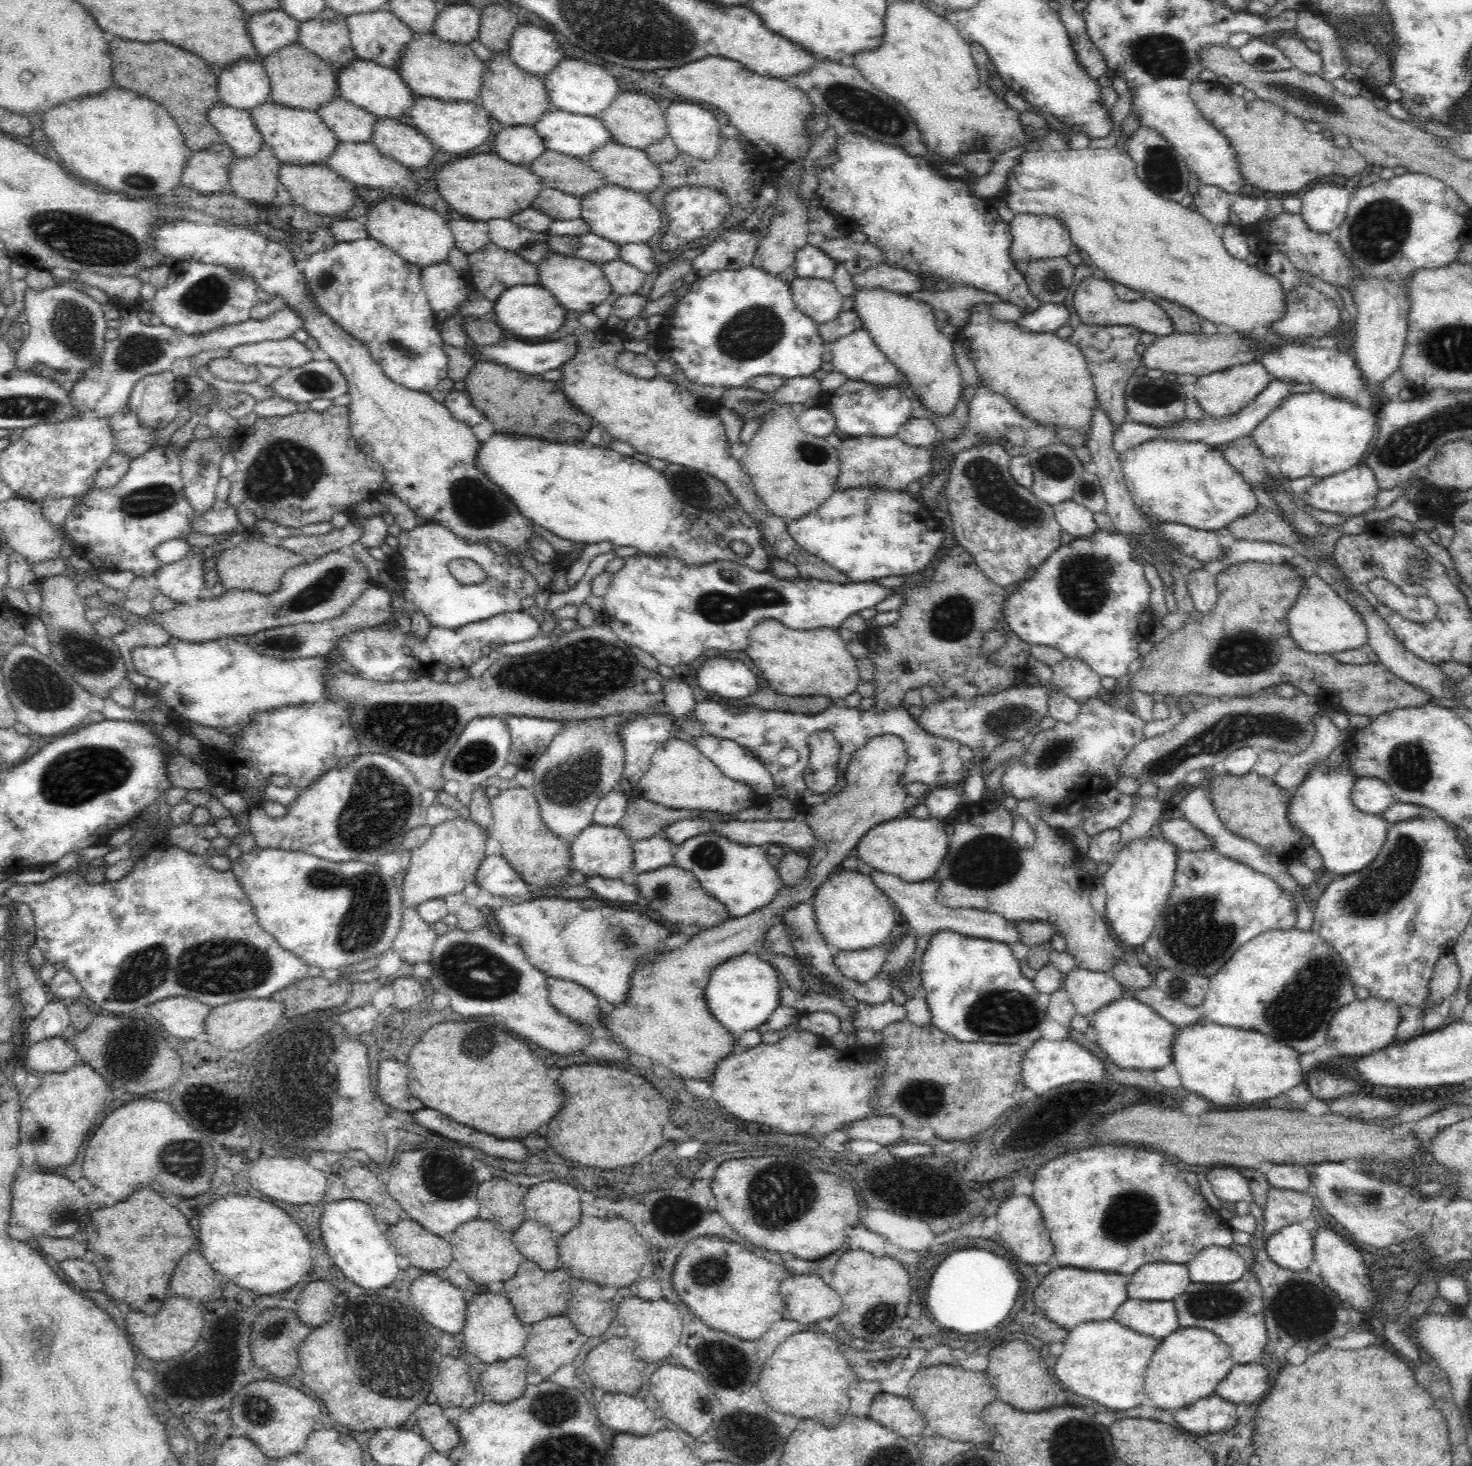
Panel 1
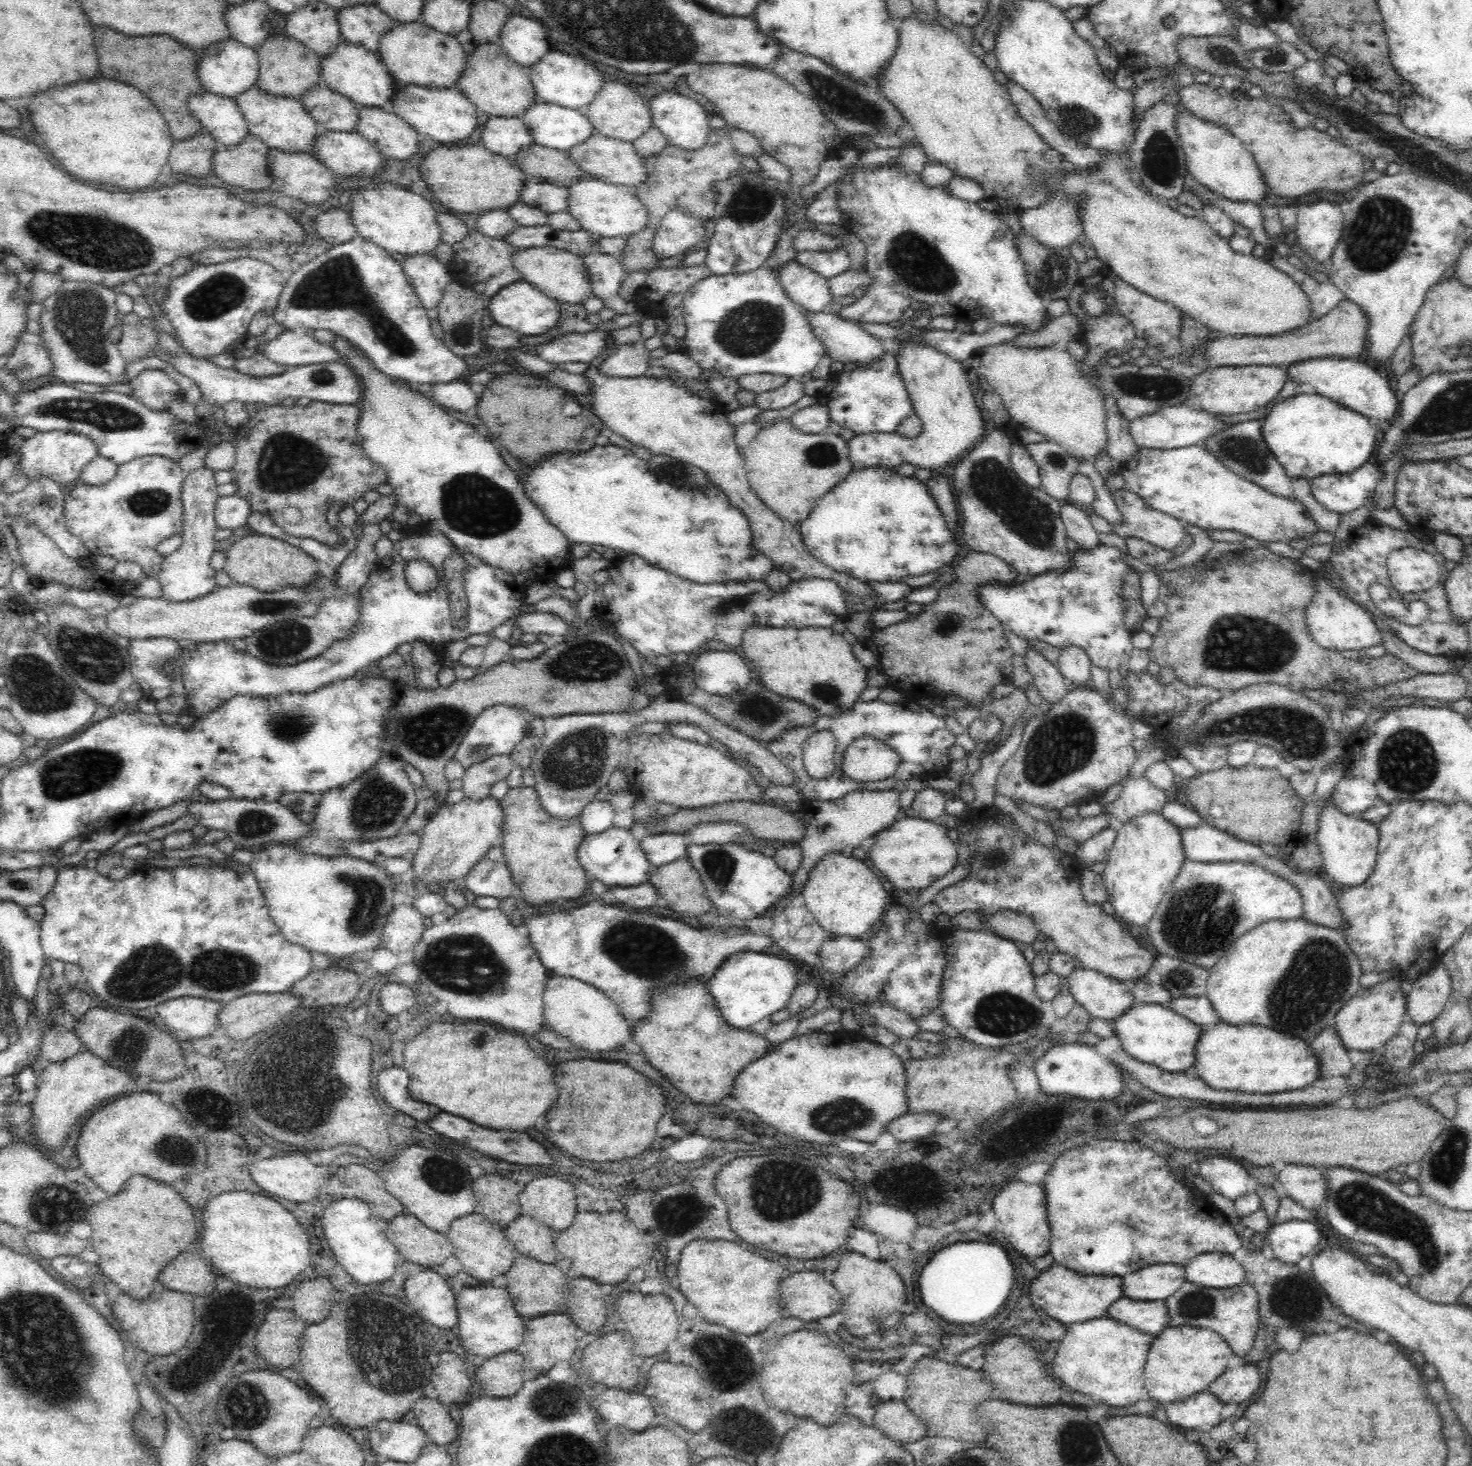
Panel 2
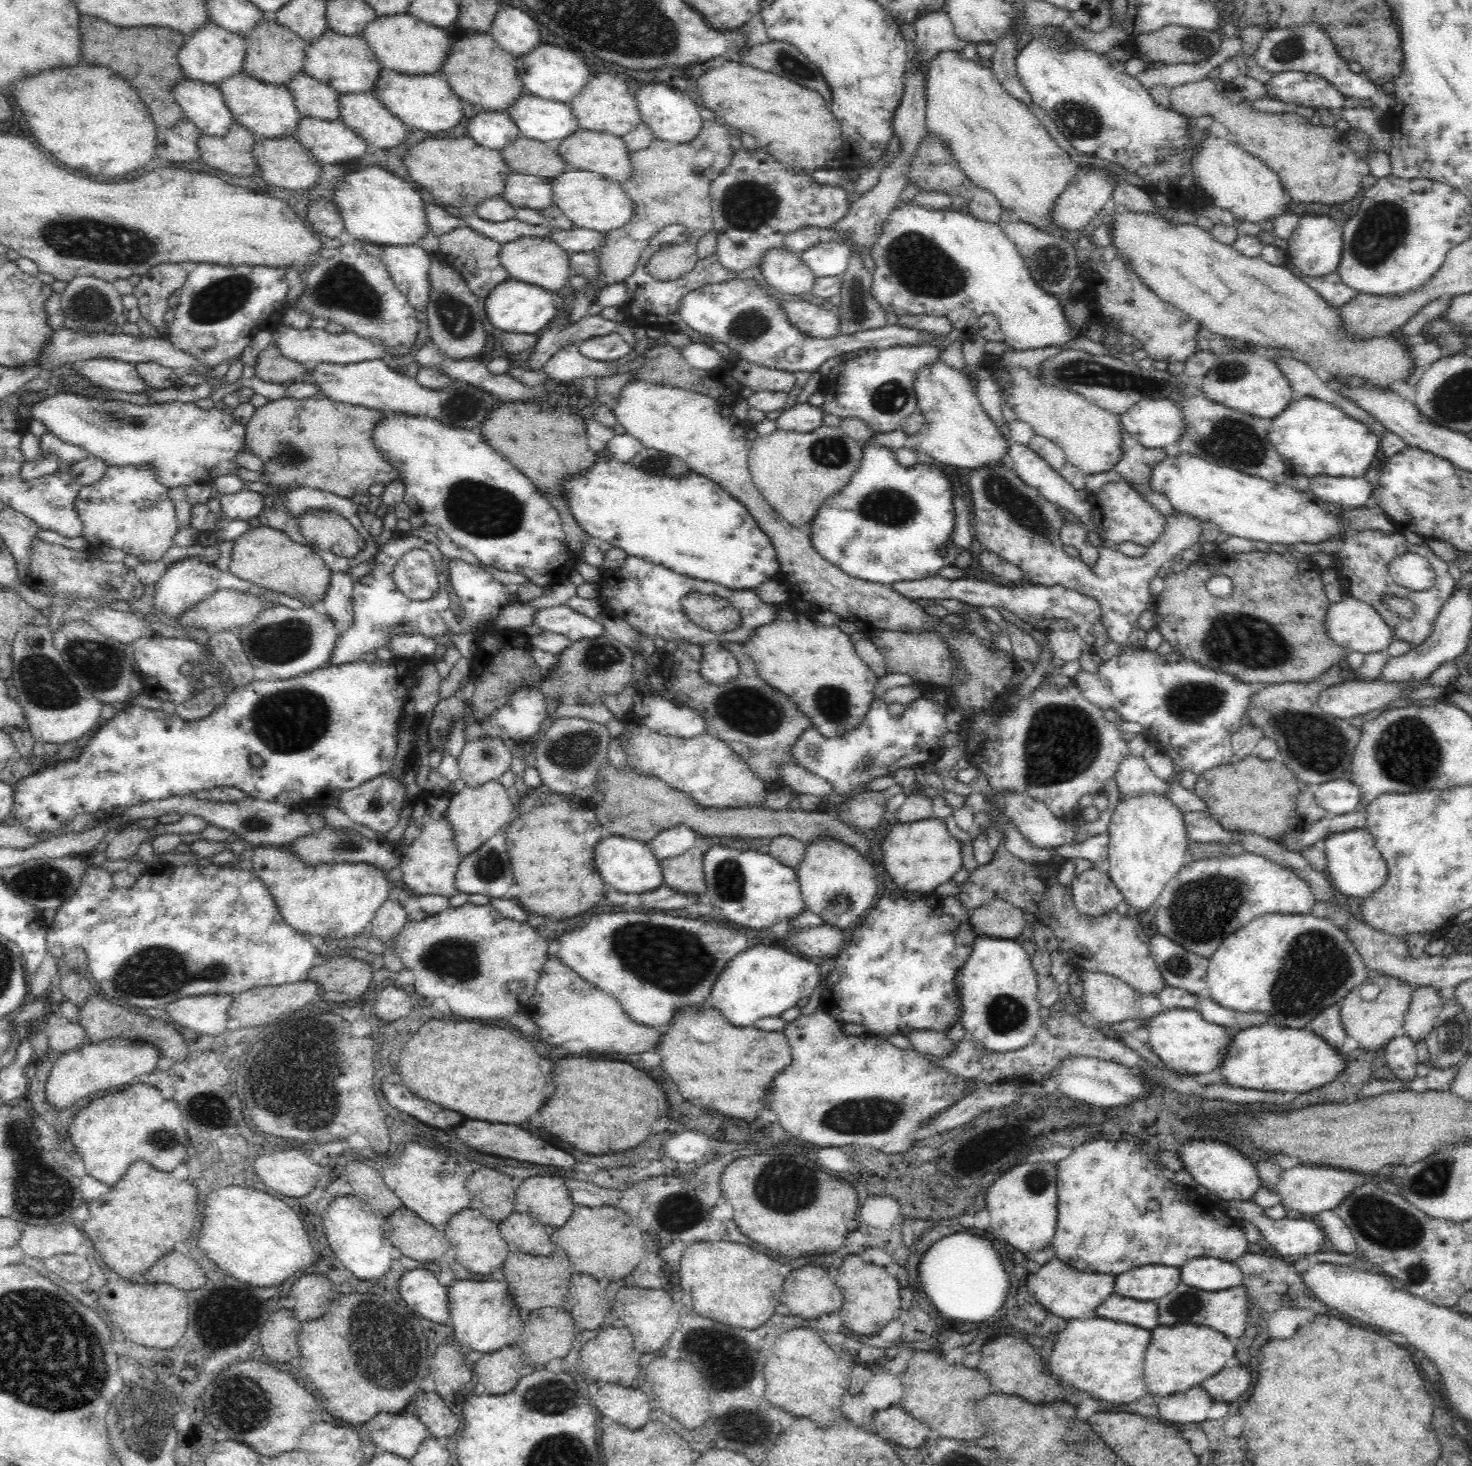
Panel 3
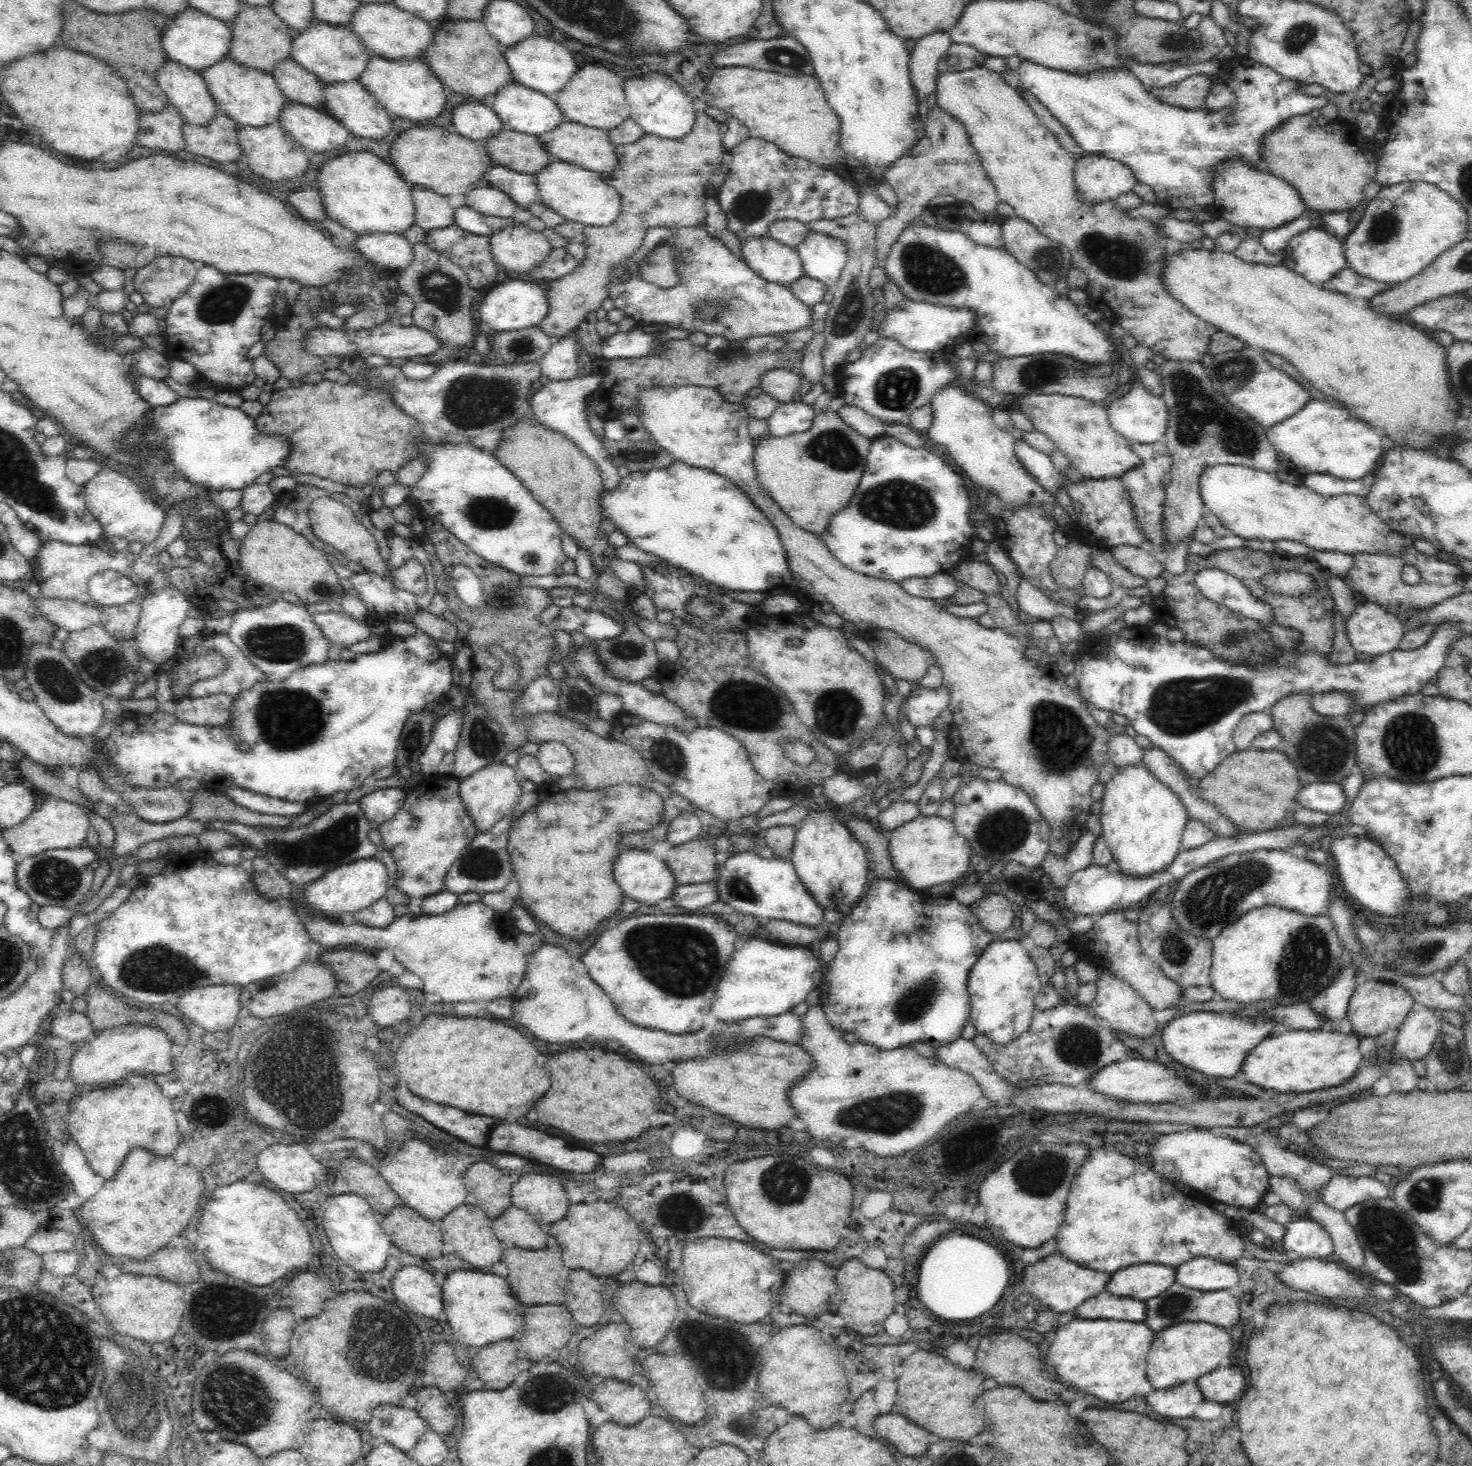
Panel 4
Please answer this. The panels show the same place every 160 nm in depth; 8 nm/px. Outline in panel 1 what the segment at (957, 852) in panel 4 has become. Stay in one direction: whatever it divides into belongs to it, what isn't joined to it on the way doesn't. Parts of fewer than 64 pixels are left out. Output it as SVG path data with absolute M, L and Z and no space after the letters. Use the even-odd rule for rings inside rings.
M912 813L898 816L871 827L856 844L854 853L871 868L895 874L904 882L928 881L948 852L949 837L945 825L940 819L918 819Z

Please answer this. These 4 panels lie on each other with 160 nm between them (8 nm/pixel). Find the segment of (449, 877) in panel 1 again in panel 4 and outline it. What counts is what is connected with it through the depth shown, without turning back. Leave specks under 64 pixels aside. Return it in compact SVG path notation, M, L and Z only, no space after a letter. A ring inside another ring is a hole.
M505 763L488 765L468 778L459 779L458 795L476 827L476 834L490 830L499 820L512 812L522 792L520 786L521 782L515 777L515 769Z

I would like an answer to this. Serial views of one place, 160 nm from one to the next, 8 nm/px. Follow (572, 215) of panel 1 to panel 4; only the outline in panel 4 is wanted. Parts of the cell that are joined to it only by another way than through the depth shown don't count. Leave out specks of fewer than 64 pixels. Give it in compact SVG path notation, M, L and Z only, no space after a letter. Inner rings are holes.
M492 165L484 175L492 187L504 191L519 207L529 207L540 200L535 175L514 172L508 167Z

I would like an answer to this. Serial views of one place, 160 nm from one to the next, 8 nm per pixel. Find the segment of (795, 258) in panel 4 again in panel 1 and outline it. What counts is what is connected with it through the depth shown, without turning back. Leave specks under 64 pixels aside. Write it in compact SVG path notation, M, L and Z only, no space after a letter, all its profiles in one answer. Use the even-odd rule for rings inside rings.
M796 277L790 288L798 310L818 325L834 320L842 312L843 296L831 280Z

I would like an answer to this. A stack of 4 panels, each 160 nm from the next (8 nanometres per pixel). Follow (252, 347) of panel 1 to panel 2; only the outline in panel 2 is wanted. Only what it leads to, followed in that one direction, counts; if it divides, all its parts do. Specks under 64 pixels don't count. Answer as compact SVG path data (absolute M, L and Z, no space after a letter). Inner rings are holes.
M285 330L259 350L272 362L292 368L318 362L341 361L344 357L332 345L314 341L312 335L304 331Z

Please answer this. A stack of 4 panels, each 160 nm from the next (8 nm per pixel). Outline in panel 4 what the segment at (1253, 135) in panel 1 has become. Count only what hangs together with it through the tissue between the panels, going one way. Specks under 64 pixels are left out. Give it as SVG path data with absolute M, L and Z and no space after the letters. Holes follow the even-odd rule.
M1196 74L1166 88L1150 89L1150 92L1170 106L1198 110L1205 108L1206 97L1214 84L1213 77ZM1298 114L1260 138L1260 155L1268 171L1289 182L1308 208L1339 213L1356 208L1364 186L1375 180L1374 145L1362 135L1353 121L1352 126L1328 122L1322 127L1310 114Z

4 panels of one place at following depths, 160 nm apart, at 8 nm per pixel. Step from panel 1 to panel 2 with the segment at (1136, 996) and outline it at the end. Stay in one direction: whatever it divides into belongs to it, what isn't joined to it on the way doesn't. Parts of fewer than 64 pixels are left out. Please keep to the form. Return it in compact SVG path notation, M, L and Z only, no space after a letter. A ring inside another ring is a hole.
M1207 995L1197 997L1171 997L1170 1002L1165 1005L1170 1010L1186 1017L1188 1021L1200 1027L1212 1027L1216 1022L1220 1022L1218 1013L1210 1004Z

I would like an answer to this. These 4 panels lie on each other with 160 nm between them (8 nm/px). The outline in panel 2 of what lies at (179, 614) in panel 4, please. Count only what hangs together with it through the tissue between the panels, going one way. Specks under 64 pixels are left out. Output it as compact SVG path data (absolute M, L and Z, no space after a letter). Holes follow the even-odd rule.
M199 467L186 474L182 484L181 500L183 502L182 545L174 554L163 558L158 574L162 597L170 602L191 601L212 592L216 584L216 571L211 568L212 554L215 552L214 535L217 531L214 512L218 500L215 473L211 468Z

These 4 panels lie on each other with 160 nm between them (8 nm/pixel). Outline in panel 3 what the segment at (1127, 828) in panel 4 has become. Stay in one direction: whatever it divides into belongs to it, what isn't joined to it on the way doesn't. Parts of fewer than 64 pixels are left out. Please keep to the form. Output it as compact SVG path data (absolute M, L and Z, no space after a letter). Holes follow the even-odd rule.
M1136 795L1119 801L1107 834L1109 870L1123 900L1140 914L1153 908L1162 890L1184 866L1188 835L1181 811L1166 795Z

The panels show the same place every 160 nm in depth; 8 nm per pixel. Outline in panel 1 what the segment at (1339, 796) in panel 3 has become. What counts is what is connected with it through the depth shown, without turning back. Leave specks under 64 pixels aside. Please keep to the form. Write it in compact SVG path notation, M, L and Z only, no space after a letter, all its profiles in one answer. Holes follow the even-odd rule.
M1374 777L1358 778L1352 787L1351 799L1358 810L1380 816L1400 802L1387 782Z

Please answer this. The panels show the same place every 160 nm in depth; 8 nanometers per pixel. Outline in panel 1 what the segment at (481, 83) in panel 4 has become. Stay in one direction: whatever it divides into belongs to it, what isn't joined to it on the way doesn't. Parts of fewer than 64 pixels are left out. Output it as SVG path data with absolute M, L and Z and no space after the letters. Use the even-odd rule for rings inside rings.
M507 49L495 51L493 57L486 63L484 82L482 83L481 105L489 116L496 118L503 127L535 126L535 124L553 108L543 79L538 78L516 66L512 62Z

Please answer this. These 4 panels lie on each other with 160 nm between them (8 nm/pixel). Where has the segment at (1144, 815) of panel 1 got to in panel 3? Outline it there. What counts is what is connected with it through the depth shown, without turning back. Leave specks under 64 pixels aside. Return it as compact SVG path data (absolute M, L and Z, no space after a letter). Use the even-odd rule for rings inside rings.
M1128 755L1118 767L1115 781L1119 792L1120 801L1122 799L1152 793L1154 795L1166 795L1168 785L1164 780L1156 777L1146 761L1142 757Z

